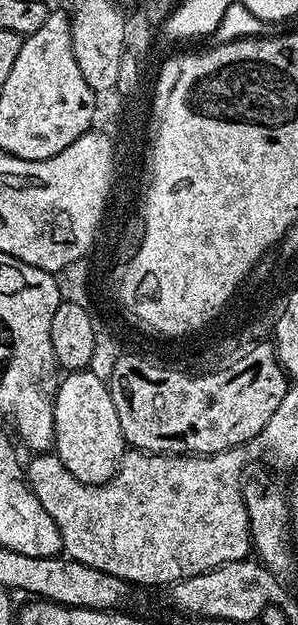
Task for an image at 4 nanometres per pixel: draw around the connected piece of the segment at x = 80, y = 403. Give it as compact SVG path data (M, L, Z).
M88 369L64 374L55 394L53 425L54 454L59 456L61 465L65 465L65 469L77 477L77 481L89 485L108 483L119 472L125 444L108 380L95 377Z

